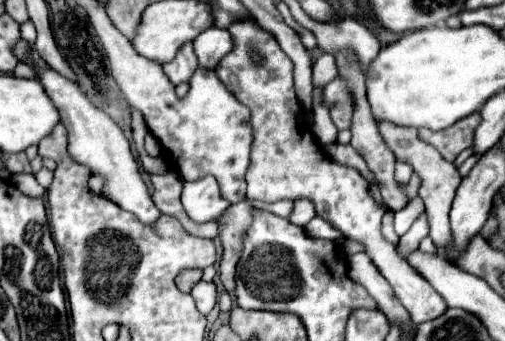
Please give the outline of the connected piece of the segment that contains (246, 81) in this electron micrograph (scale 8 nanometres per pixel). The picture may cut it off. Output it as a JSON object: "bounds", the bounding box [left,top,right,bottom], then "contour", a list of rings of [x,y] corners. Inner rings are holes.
{"bounds":[216,18,446,324],"contour":[[[238,18],[228,26],[228,32],[234,40],[234,48],[220,60],[216,66],[218,78],[224,86],[252,112],[252,164],[246,174],[248,196],[252,200],[262,202],[278,202],[284,198],[310,198],[316,206],[316,214],[332,222],[338,230],[344,232],[346,238],[358,240],[366,246],[366,254],[378,266],[382,276],[390,282],[398,300],[406,306],[414,322],[422,324],[438,318],[446,312],[444,298],[414,270],[406,260],[398,258],[394,252],[394,244],[386,242],[380,234],[380,220],[384,216],[384,208],[372,198],[370,186],[362,178],[362,174],[352,168],[338,164],[324,156],[322,146],[308,132],[308,120],[302,106],[294,94],[294,76],[292,62],[282,52],[276,38],[262,28],[258,22],[250,22],[248,18]]]}

